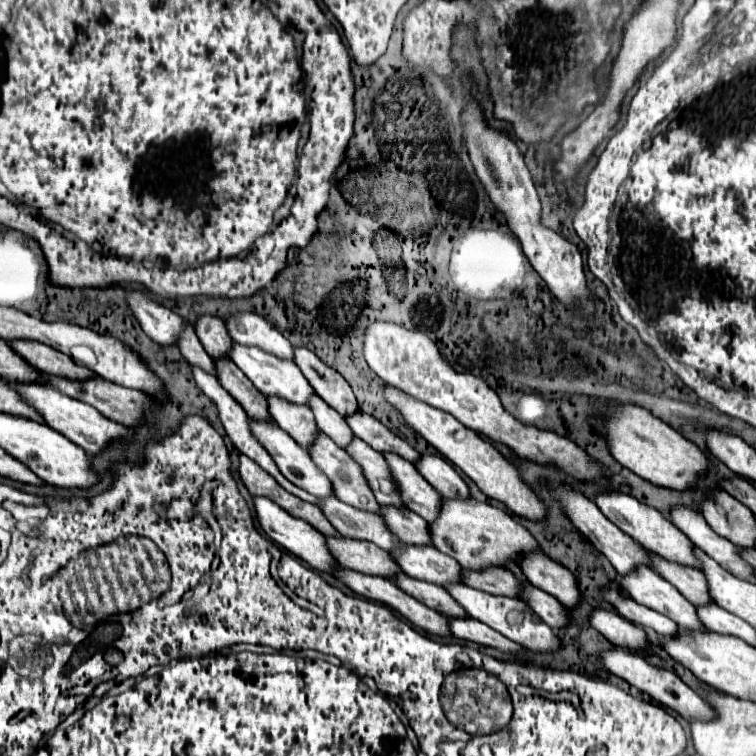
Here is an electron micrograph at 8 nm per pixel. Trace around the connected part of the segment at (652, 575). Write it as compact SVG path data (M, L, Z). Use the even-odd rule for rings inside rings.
M638 569L634 577L622 577L620 583L630 593L630 597L634 597L634 601L670 617L680 627L690 631L706 631L698 619L696 607L654 569Z

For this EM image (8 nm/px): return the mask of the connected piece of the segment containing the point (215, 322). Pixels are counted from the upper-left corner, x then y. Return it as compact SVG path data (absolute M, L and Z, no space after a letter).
M202 315L196 323L196 335L202 341L204 349L214 359L230 359L232 337L228 335L222 319L212 317L212 315Z

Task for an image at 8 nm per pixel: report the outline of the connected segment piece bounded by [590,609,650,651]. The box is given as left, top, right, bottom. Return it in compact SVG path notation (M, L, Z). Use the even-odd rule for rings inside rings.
M598 609L592 613L590 623L596 631L600 631L606 639L610 639L610 643L616 647L624 647L630 651L644 651L650 645L644 629L626 621L618 613Z

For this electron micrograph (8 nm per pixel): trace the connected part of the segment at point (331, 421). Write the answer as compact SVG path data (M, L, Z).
M312 397L308 407L312 409L316 423L320 427L320 431L324 431L338 447L346 449L348 447L348 439L354 437L352 429L346 425L344 417L338 415L330 405L326 405L320 397Z

